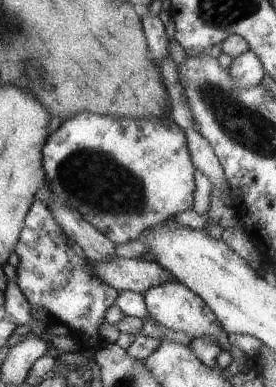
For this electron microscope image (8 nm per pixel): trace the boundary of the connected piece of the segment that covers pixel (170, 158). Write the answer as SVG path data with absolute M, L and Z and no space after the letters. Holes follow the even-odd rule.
M74 114L70 116L66 122L62 124L46 138L42 151L42 166L45 172L45 180L52 187L53 194L59 199L68 202L70 206L74 206L81 216L97 228L102 234L105 234L115 245L121 245L125 242L135 241L141 238L148 229L152 229L157 225L166 224L168 220L173 222L174 216L184 210L190 210L194 202L195 191L195 166L193 165L188 148L186 148L186 138L184 138L184 130L178 128L170 118L162 118L162 120L134 120L134 118L112 118L112 116L100 116L100 114ZM102 150L118 150L120 152L120 166L116 164L118 154L114 152L102 152Z

